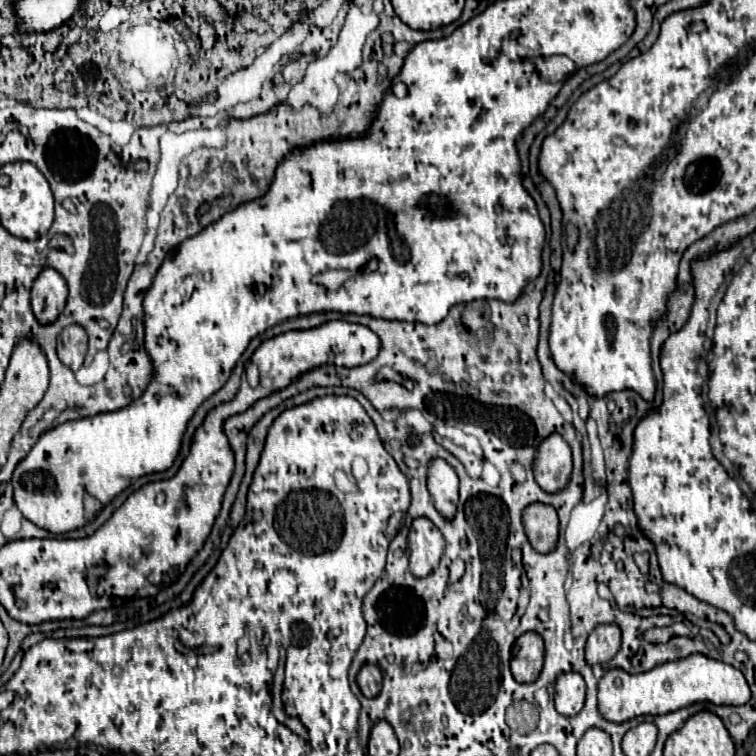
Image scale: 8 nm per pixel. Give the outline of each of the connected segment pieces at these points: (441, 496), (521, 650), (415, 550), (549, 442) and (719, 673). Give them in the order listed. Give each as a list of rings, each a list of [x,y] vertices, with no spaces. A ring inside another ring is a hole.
[[[436,458],[428,468],[428,492],[434,498],[434,506],[442,516],[452,518],[458,504],[458,476],[454,468]]]
[[[526,632],[514,642],[512,676],[516,682],[534,682],[544,664],[544,640],[536,632]]]
[[[420,516],[420,518],[414,518],[412,526],[410,526],[410,534],[408,534],[408,552],[410,552],[410,572],[416,576],[416,578],[422,578],[422,576],[428,576],[440,562],[440,556],[442,556],[442,550],[444,550],[444,536],[440,534],[440,530],[436,526],[432,526],[432,520]]]
[[[550,434],[540,442],[532,470],[538,486],[546,492],[558,492],[566,486],[572,474],[572,456],[570,446],[560,438],[560,434]]]
[[[702,654],[660,664],[644,674],[628,674],[622,668],[610,668],[598,682],[598,710],[610,722],[626,722],[642,714],[668,714],[696,702],[736,706],[746,704],[748,700],[750,686],[742,672],[730,664],[710,660]]]

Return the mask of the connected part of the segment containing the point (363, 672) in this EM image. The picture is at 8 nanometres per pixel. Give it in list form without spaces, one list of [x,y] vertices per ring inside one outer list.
[[[364,664],[358,672],[358,686],[366,698],[374,698],[382,688],[382,672],[376,664]]]

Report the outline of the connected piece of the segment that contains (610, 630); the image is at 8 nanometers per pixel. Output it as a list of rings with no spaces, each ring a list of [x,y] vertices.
[[[600,624],[586,642],[586,662],[588,664],[608,664],[620,650],[622,634],[616,624]]]

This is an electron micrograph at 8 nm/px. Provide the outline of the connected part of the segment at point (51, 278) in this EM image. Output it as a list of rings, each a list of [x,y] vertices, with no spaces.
[[[44,268],[32,286],[32,310],[38,322],[54,322],[64,310],[68,298],[68,284],[54,268]]]

